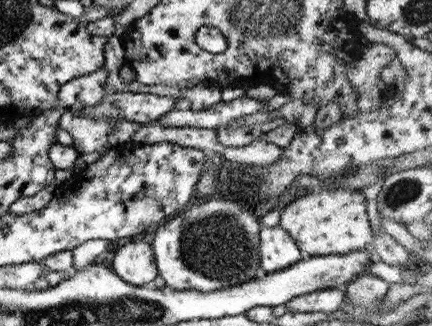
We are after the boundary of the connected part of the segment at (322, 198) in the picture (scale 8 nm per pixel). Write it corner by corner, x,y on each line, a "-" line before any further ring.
325,188
324,190
306,191
305,195
300,196
293,200
293,203
286,205
282,211
280,211
279,226
285,232
287,232
291,239
295,242
295,245
300,249
304,256
322,256
322,255
343,255
345,253
366,249
372,241
371,228
369,228
369,221
367,220
367,214
365,213
365,196
363,196
361,191
355,191
352,189
345,188

